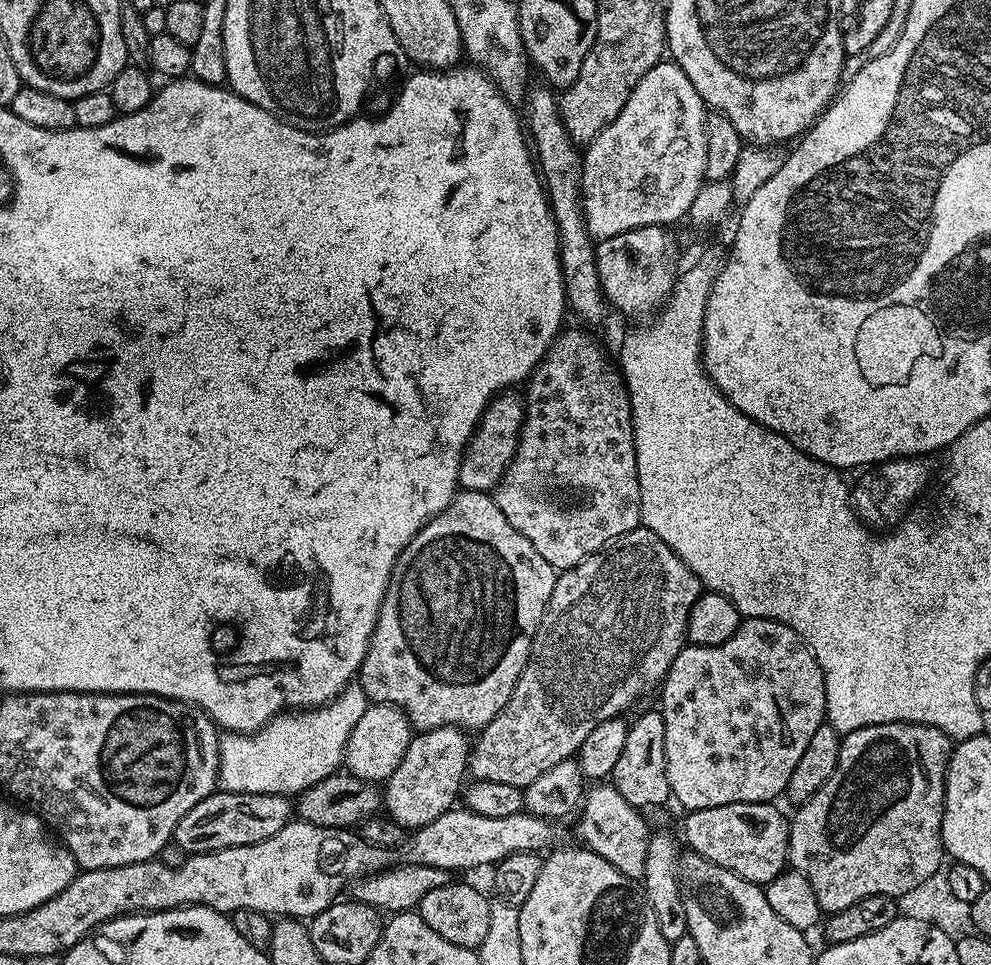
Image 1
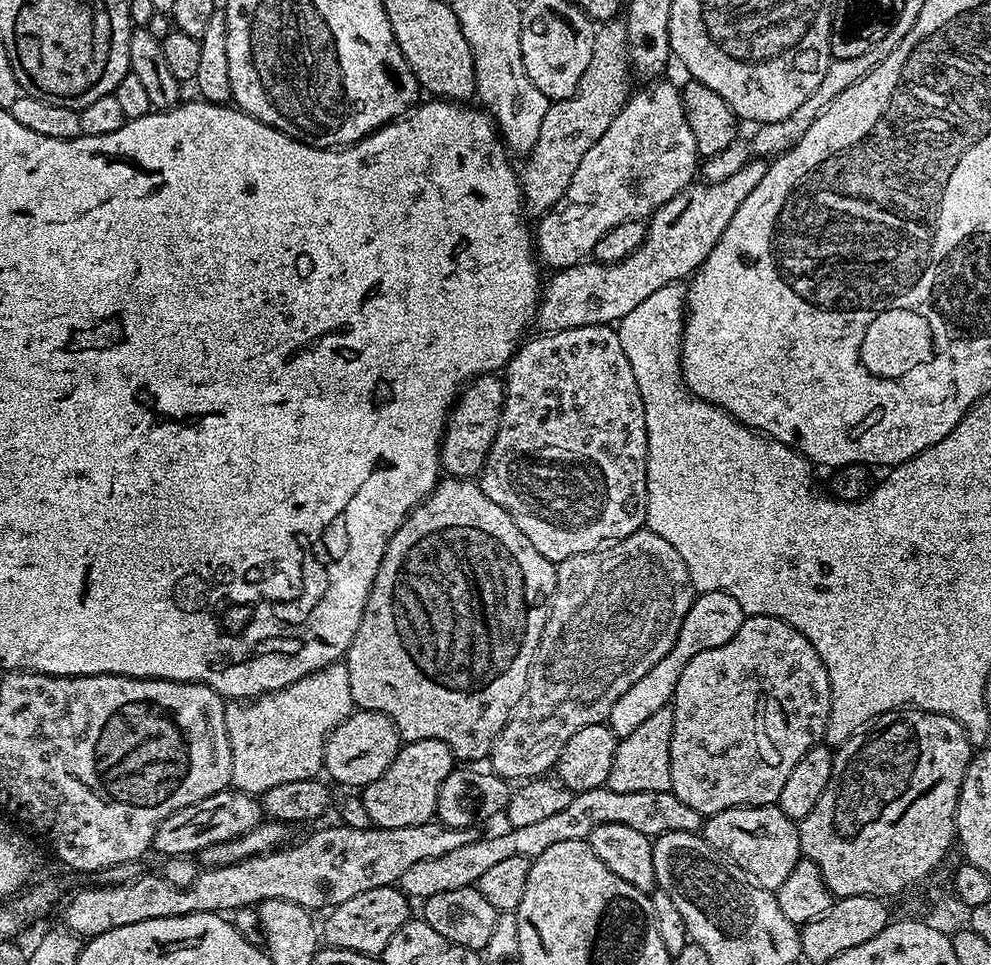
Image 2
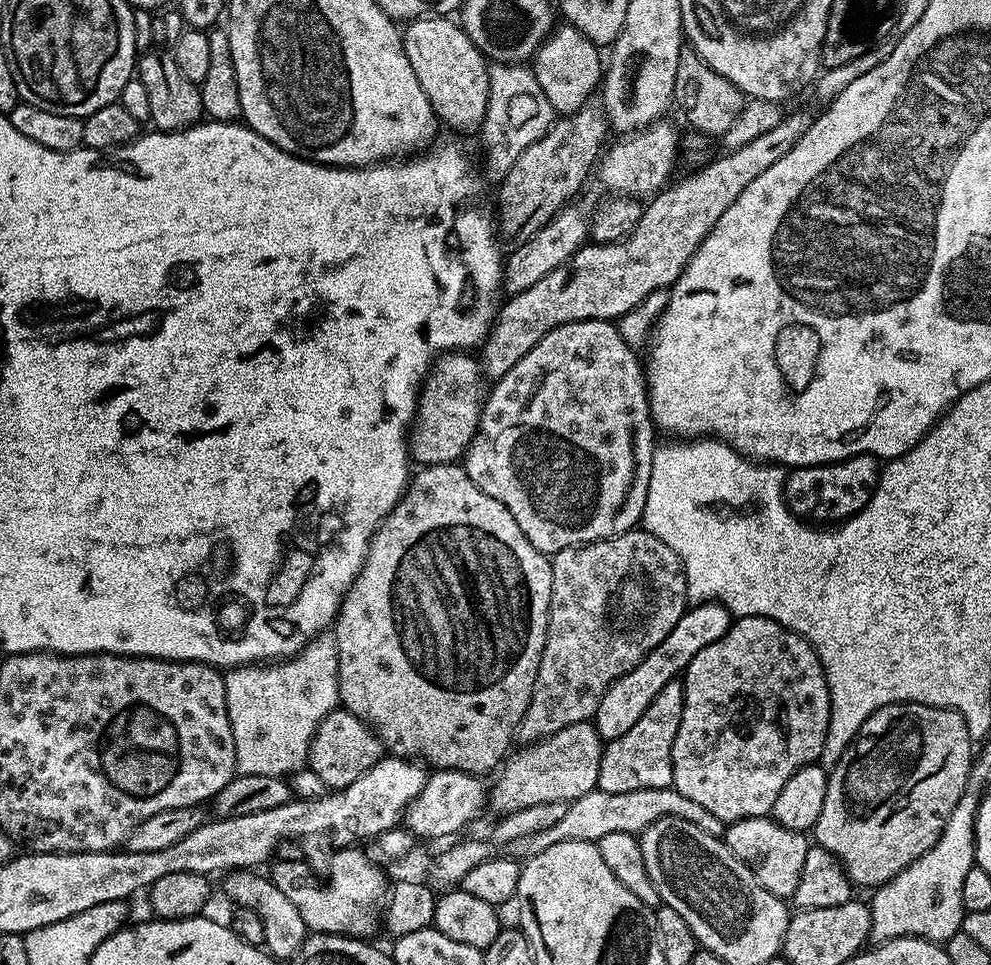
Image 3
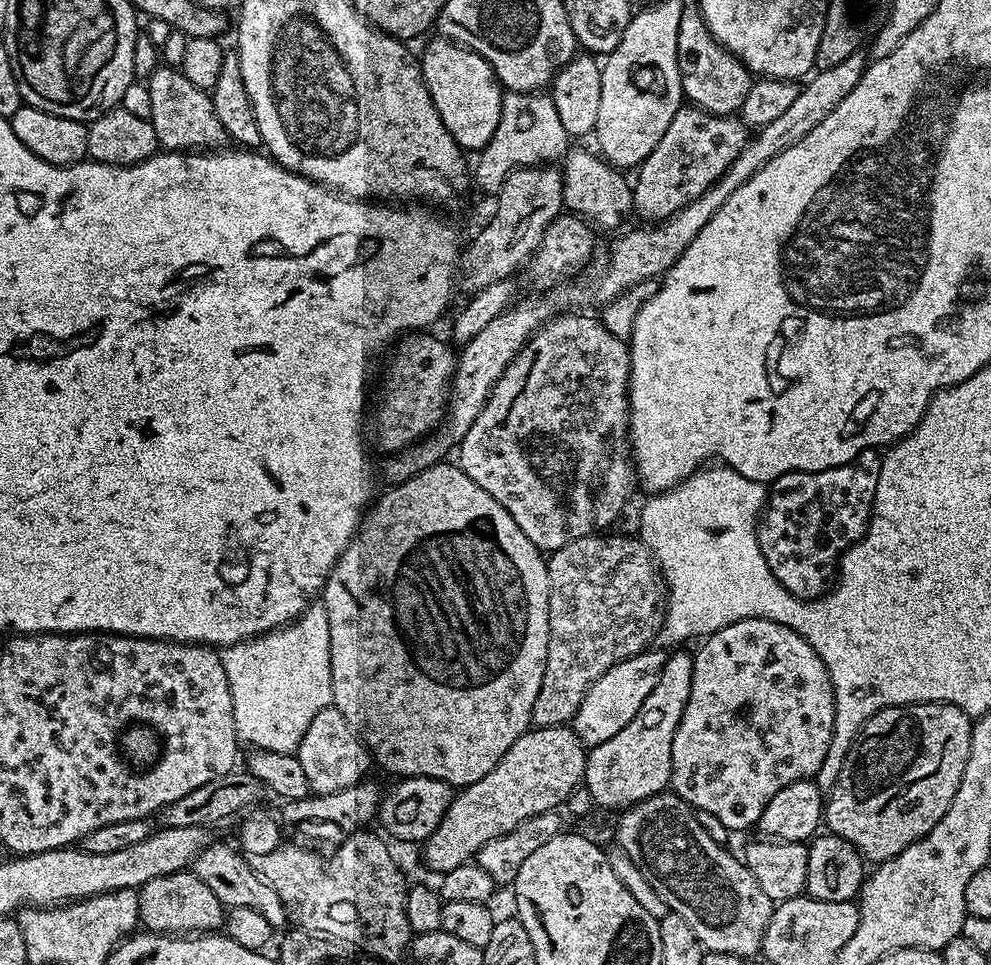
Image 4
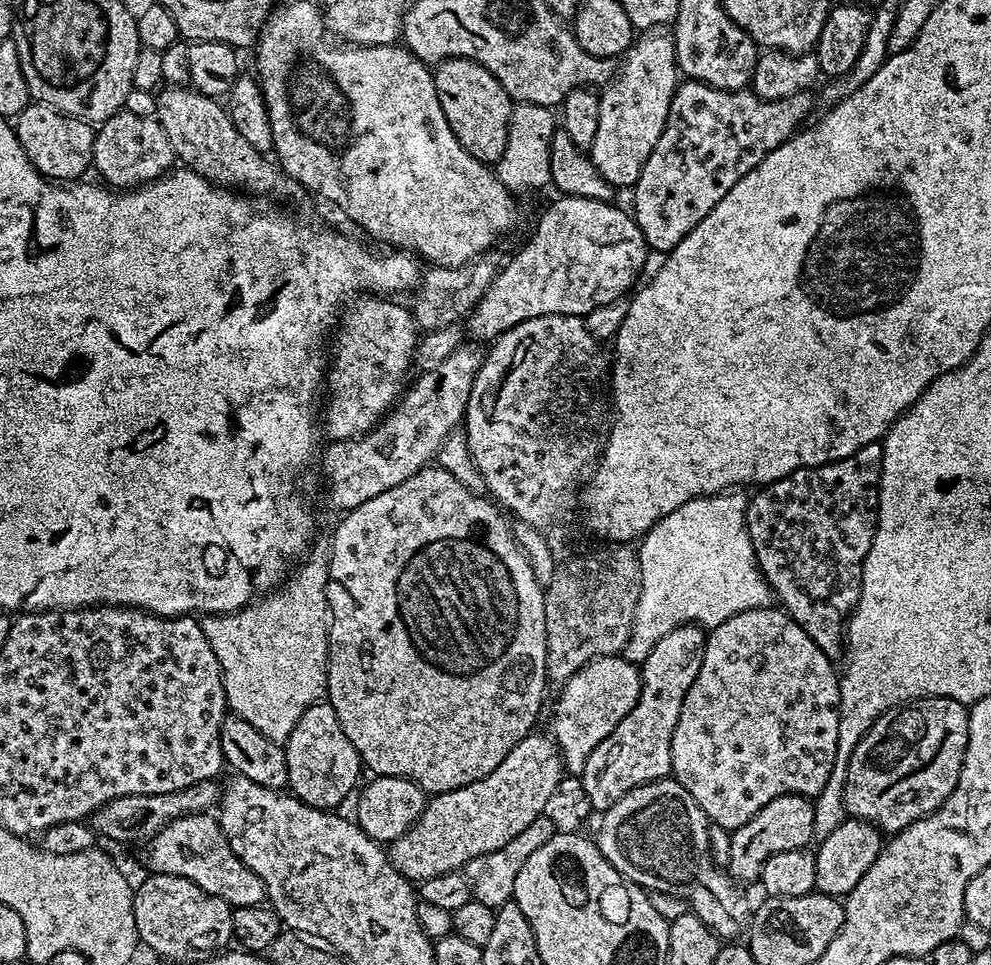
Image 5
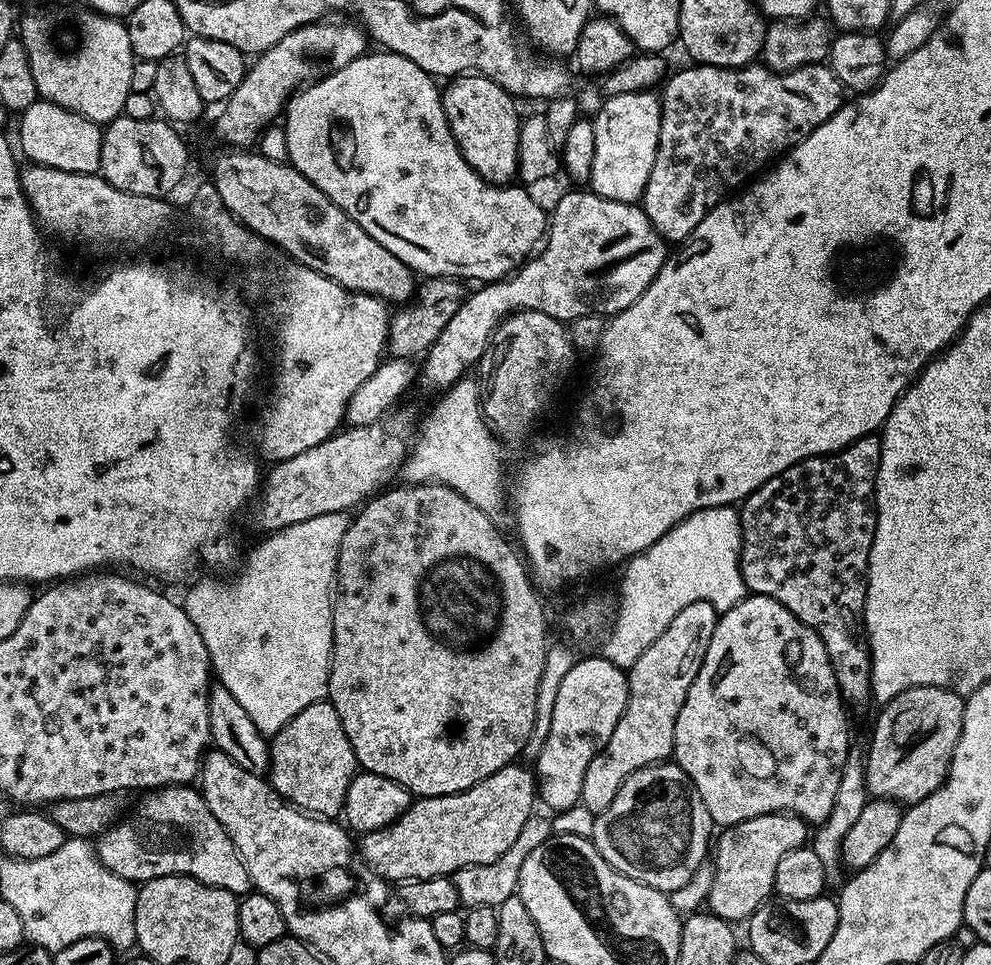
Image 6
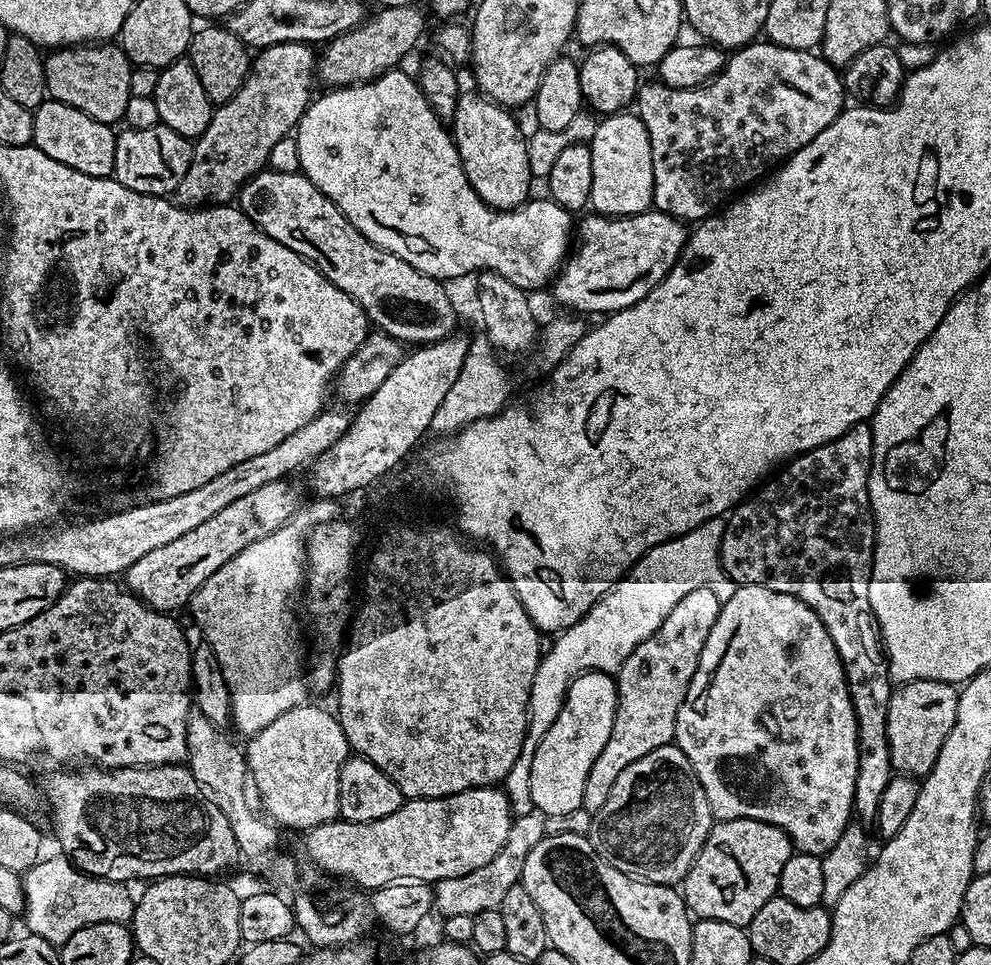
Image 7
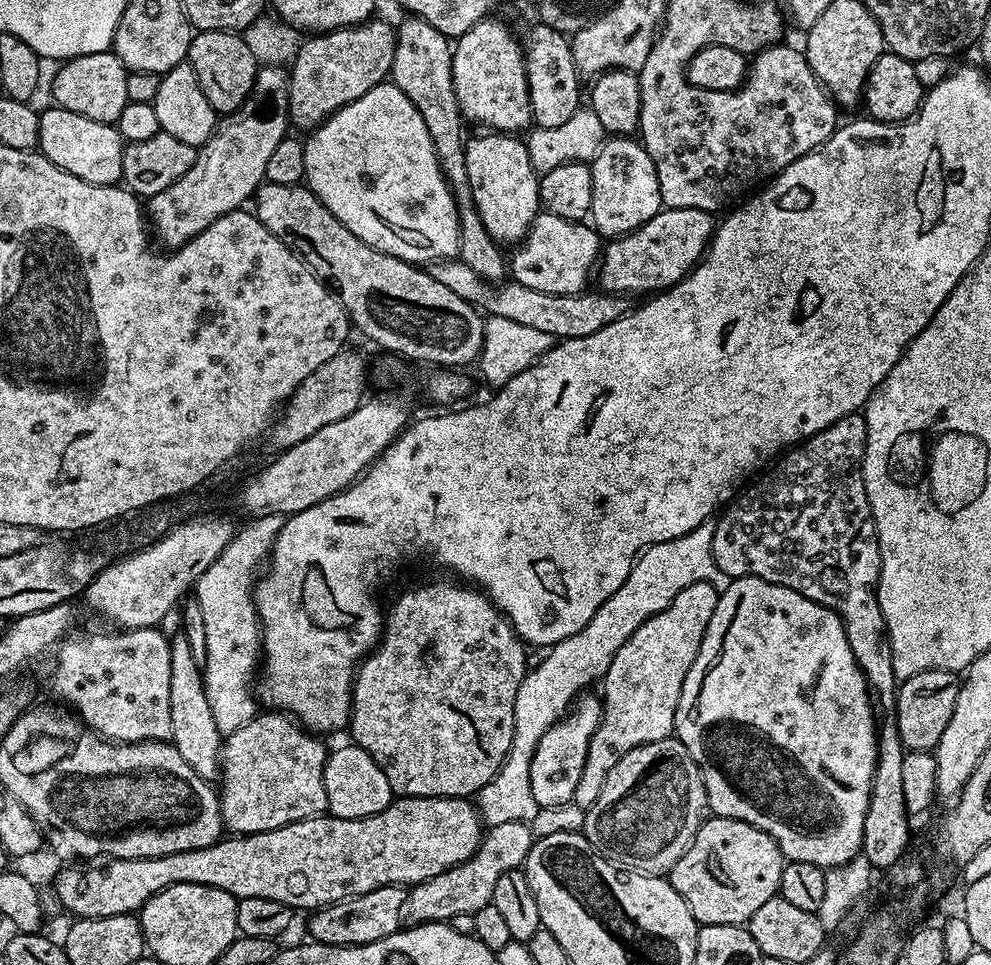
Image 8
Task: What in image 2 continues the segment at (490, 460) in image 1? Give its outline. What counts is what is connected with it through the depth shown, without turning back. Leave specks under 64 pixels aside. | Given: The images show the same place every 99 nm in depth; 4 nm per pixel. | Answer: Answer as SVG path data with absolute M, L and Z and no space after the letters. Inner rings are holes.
M499 375L478 376L456 397L444 437L440 440L440 467L452 478L476 478L484 468L490 446L498 434L504 409L504 380Z

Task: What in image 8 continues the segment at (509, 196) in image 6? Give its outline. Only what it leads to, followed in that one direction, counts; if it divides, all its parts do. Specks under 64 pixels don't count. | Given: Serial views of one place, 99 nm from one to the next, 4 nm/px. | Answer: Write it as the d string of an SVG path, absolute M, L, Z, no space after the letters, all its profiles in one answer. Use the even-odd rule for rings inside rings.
M385 82L374 86L370 94L362 94L354 102L342 106L329 120L304 140L307 187L366 246L379 252L396 256L417 266L427 266L438 260L451 260L458 253L460 241L459 210L456 200L448 189L440 164L436 160L434 142L430 142L430 130L418 114L418 106L398 90L398 86ZM541 211L513 252L516 253L510 256L510 276L515 283L530 286L530 290L542 290L542 294L578 294L589 287L591 276L593 279L594 269L602 255L602 237L595 227L587 223L558 218L558 214Z

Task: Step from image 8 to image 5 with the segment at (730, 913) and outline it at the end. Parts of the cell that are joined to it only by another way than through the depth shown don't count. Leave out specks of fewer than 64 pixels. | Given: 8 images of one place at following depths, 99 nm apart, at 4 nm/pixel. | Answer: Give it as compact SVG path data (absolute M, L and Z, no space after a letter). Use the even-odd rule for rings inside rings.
M783 796L774 798L750 822L731 829L730 860L726 871L733 880L741 885L759 881L762 866L774 854L782 854L782 850L798 850L808 848L814 840L814 803L807 796Z

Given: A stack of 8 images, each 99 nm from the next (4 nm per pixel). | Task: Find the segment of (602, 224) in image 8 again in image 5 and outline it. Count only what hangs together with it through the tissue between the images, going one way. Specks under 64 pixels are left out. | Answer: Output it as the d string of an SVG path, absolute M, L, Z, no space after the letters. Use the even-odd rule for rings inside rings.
M644 34L628 49L619 65L616 79L599 93L598 134L590 155L598 174L610 182L613 189L631 189L650 158L650 150L662 138L670 102L678 87L676 46L668 34Z

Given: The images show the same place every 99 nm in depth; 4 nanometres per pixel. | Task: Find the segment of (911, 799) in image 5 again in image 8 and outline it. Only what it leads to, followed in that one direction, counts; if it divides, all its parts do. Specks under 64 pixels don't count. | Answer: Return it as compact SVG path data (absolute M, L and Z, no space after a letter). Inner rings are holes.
M926 670L899 685L894 723L907 751L932 752L935 749L942 738L942 730L946 730L954 714L954 702L958 702L961 683L961 677L950 670Z

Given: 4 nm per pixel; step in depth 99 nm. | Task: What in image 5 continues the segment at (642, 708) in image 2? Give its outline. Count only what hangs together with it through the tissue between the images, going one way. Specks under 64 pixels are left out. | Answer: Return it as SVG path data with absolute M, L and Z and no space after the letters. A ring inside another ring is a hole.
M623 655L603 656L582 666L582 670L564 681L559 692L550 732L560 747L565 769L569 773L580 774L586 766L586 758L594 754L594 746L610 738L610 734L614 734L614 726L618 726L618 722L622 722L638 702L640 670Z

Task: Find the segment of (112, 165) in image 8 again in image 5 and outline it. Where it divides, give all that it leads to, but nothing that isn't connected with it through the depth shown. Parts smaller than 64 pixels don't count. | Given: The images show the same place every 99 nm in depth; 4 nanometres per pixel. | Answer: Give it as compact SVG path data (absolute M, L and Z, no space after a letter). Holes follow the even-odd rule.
M29 102L26 110L15 117L14 127L16 137L26 154L30 163L40 171L40 175L53 182L76 182L81 179L84 171L92 168L92 147L96 137L93 125L87 120L79 120L77 116L68 116L64 112L59 112L57 108L52 108L49 104L39 102Z

